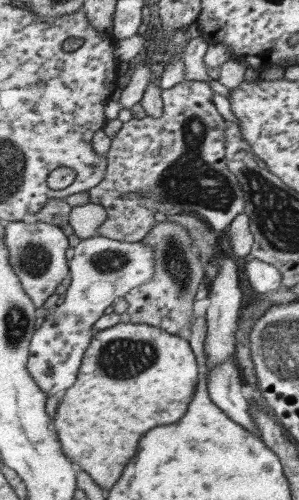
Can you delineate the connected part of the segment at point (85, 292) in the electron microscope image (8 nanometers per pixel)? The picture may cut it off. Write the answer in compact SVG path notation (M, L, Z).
M93 236L79 240L68 262L68 275L71 277L69 286L63 294L63 302L55 305L53 312L45 318L41 326L34 330L28 344L26 373L33 377L35 385L41 389L46 398L65 391L73 385L78 368L83 360L91 338L93 338L93 323L105 313L103 309L113 304L113 301L123 297L131 288L142 284L153 276L153 249L149 249L141 241L125 242L109 239L107 236Z

